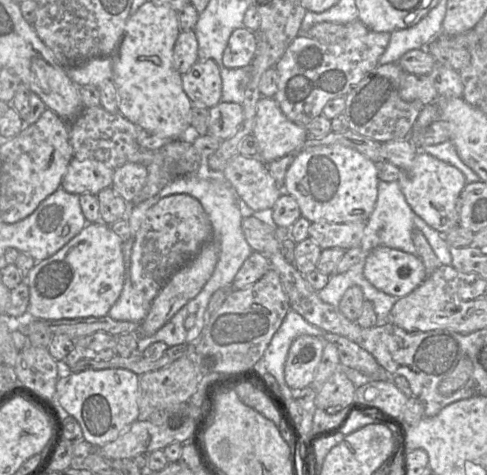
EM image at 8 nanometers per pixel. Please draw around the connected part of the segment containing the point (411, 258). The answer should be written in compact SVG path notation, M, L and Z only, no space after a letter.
M386 246L370 252L363 274L375 288L397 298L411 293L427 277L418 256Z

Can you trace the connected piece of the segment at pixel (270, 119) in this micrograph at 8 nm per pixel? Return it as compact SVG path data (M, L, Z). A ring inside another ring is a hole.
M266 97L257 103L252 135L259 146L258 157L266 164L302 150L310 137L307 127L290 121L275 98Z

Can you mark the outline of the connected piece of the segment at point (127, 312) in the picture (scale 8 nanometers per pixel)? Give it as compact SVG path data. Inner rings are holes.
M124 269L122 292L110 308L108 316L118 321L141 323L147 316L151 303L141 291L132 285L130 271Z

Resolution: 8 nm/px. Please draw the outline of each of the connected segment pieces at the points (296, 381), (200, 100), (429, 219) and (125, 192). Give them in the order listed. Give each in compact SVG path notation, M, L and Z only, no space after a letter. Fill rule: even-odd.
M301 335L292 342L284 366L284 377L293 391L311 385L323 348L324 340L311 335Z
M214 60L197 61L181 79L182 88L193 105L210 109L221 102L222 79Z
M417 151L411 165L400 170L397 182L408 205L420 218L440 234L459 226L457 202L467 181L458 168L430 154Z
M128 162L114 169L111 188L131 204L145 185L147 176L145 165Z

